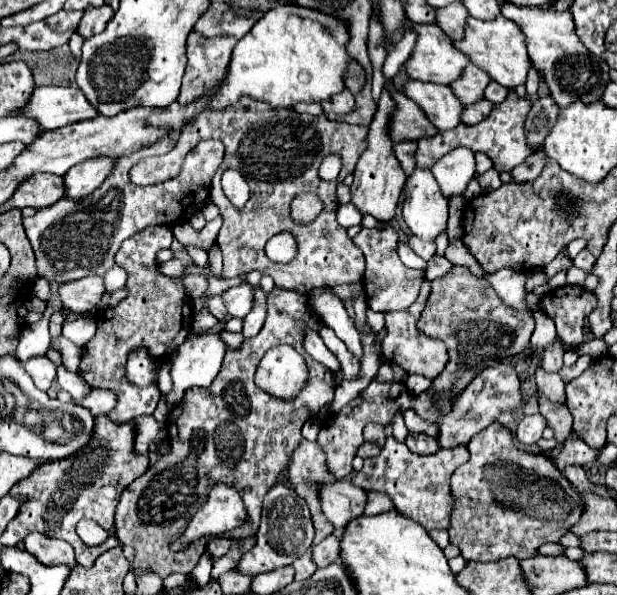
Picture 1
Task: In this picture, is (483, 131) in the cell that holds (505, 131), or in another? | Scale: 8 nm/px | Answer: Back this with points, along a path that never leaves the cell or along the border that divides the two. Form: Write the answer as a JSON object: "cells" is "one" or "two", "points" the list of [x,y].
{"cells":"one","points":[[486,125]]}

